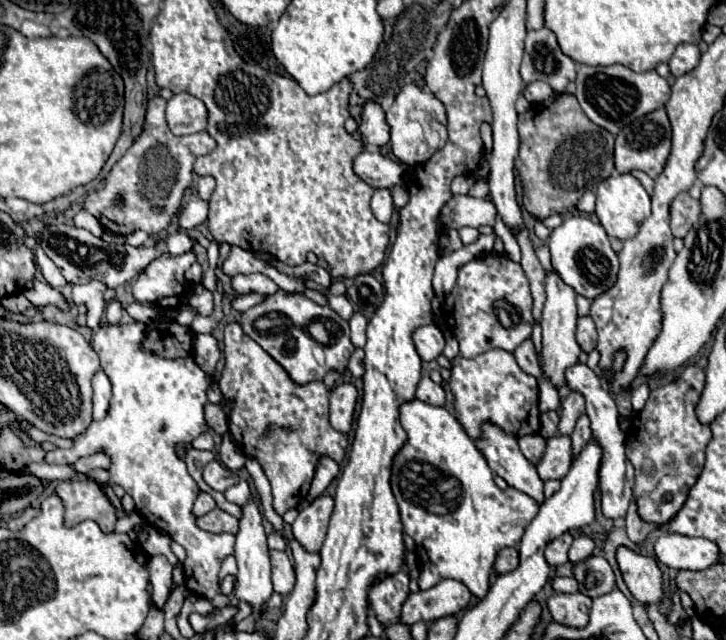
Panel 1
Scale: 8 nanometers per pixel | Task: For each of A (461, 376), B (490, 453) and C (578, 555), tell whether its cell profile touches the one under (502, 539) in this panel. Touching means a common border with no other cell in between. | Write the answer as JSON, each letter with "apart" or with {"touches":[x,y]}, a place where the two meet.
{"A":{"touches":[462,426]},"B":{"touches":[483,456]},"C":"apart"}

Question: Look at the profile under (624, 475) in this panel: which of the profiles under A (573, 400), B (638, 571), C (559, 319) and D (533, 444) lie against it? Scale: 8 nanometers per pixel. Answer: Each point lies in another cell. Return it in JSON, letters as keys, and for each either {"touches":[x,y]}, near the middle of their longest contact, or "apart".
{"A":{"touches":[583,397]},"B":"apart","C":{"touches":[565,373]},"D":"apart"}

